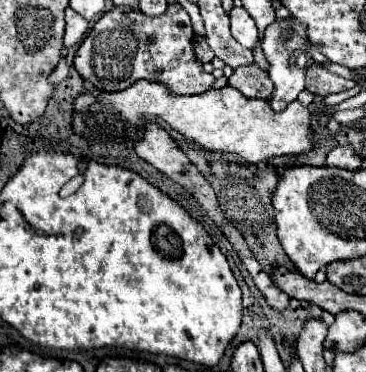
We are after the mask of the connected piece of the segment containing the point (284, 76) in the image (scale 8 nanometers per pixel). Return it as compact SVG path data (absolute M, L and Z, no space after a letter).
M295 17L291 19L277 19L273 21L273 25L269 25L269 29L265 29L263 37L261 37L261 49L263 55L269 63L269 77L275 83L275 91L271 101L271 107L275 111L283 111L289 103L293 103L297 99L297 95L305 89L305 67L299 67L295 63L289 63L295 51L305 51L309 45L309 39L305 35L305 25L301 25L301 21L297 21Z

